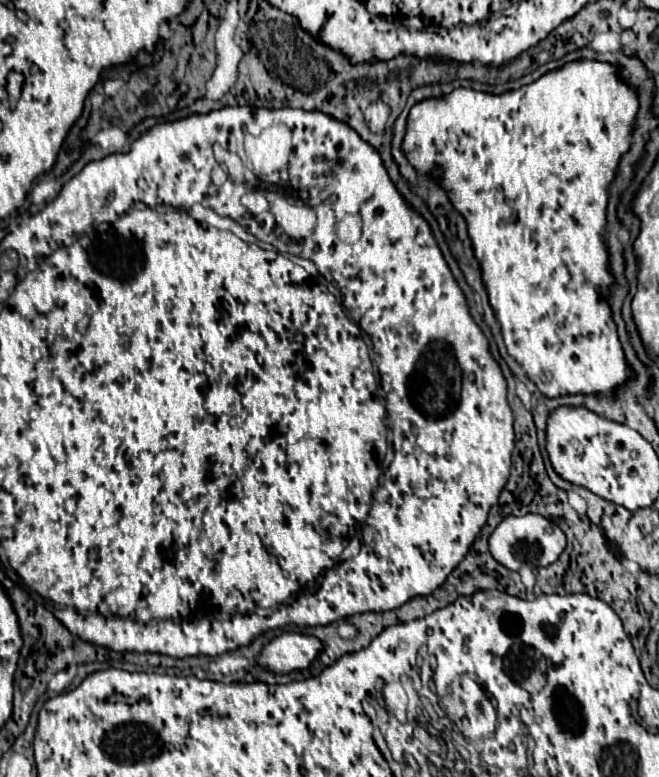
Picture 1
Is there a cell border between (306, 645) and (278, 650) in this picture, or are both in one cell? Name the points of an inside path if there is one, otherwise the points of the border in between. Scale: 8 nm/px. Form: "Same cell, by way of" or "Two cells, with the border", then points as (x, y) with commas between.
Same cell, by way of (292, 637)

